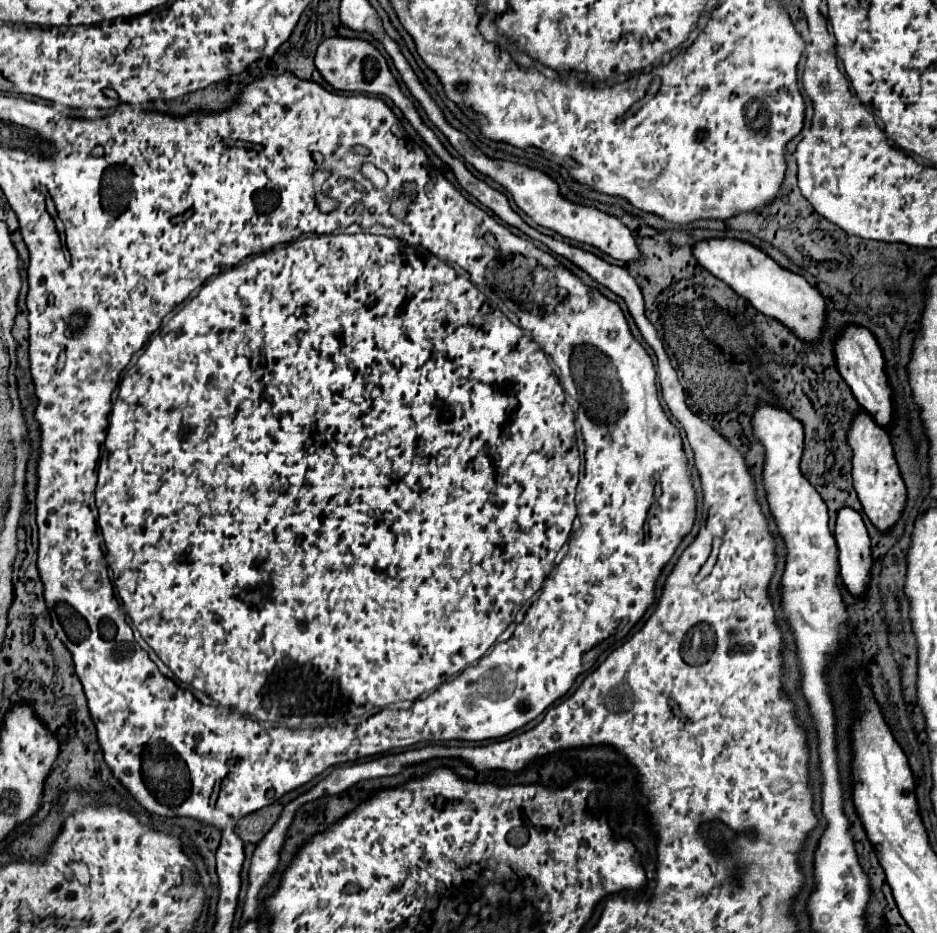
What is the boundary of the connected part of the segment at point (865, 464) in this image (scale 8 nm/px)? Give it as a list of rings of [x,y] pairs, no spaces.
[[[859,412],[853,420],[853,428],[849,430],[849,446],[853,448],[853,486],[863,504],[863,510],[871,524],[887,534],[901,518],[907,502],[907,490],[903,478],[899,474],[889,434],[871,420],[867,412]]]

